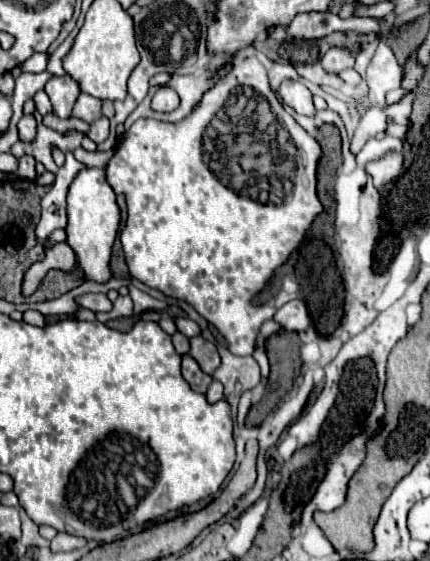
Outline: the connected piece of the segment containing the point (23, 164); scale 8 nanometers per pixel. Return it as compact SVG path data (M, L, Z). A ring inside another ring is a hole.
M23 155L19 159L19 169L17 169L17 177L19 179L35 179L35 159L31 155Z

